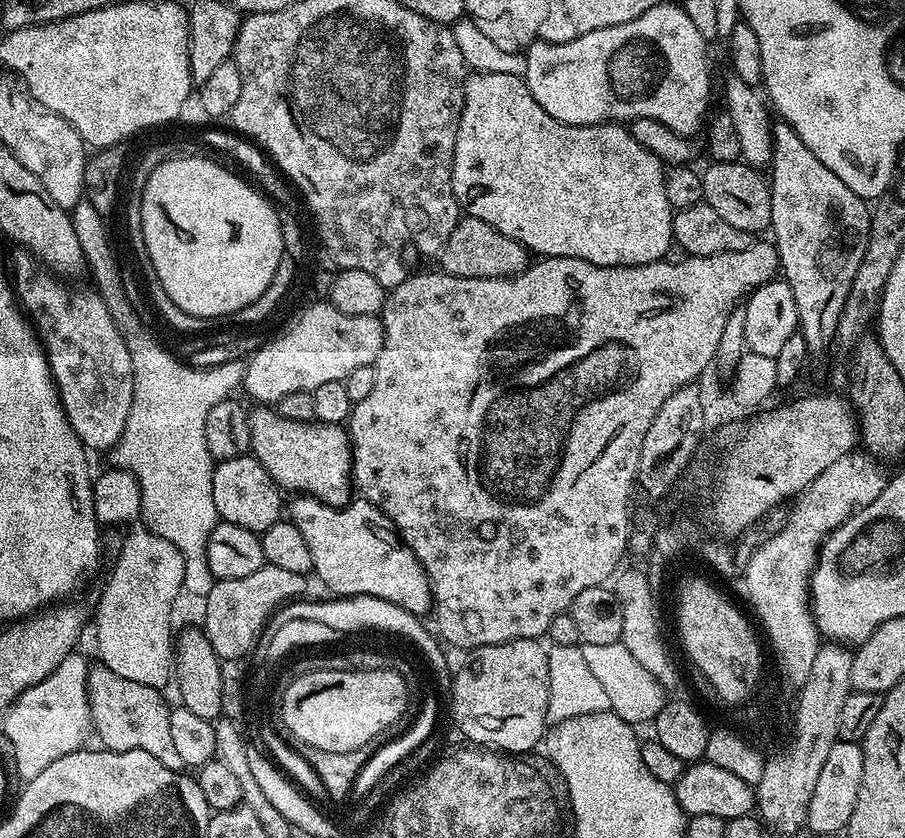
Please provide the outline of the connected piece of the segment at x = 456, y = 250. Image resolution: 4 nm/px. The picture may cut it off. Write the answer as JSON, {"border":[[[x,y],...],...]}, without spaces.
{"border":[[[465,215],[456,223],[450,238],[446,238],[446,242],[441,246],[438,259],[440,259],[439,271],[449,272],[451,276],[458,278],[474,278],[475,276],[478,278],[511,278],[520,275],[525,268],[529,267],[530,253],[514,238],[506,238],[506,234],[494,230],[494,226],[482,222],[482,218]]]}

